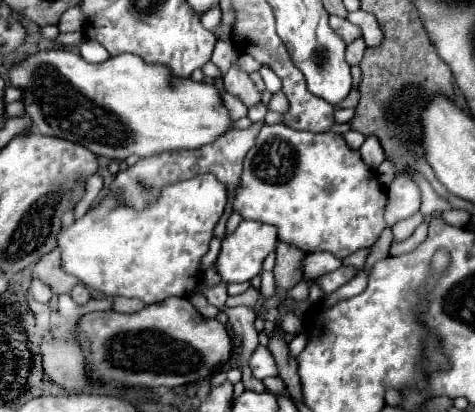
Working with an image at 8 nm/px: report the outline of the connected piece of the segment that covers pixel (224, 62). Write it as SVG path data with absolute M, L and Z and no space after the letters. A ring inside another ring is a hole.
M217 42L215 44L215 50L211 54L211 62L219 66L219 70L225 74L229 70L229 66L235 62L237 58L237 50L233 46L233 42Z

